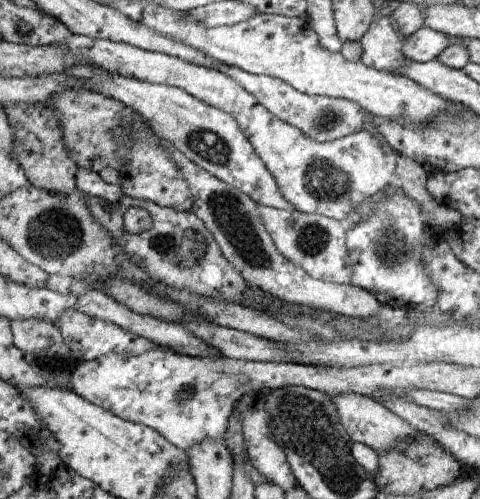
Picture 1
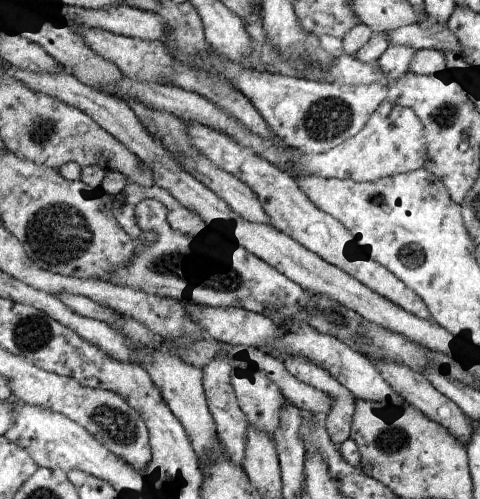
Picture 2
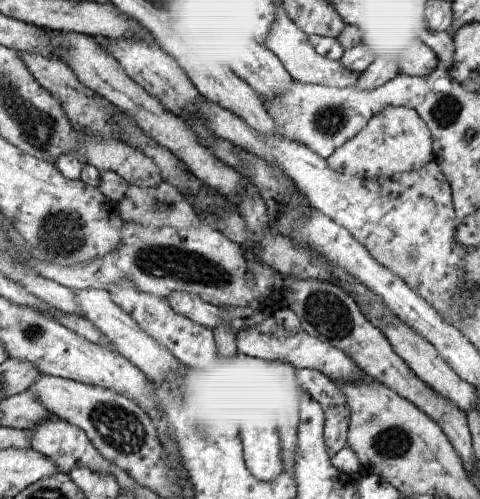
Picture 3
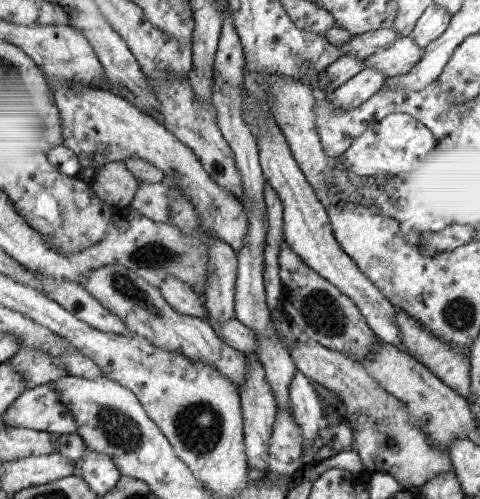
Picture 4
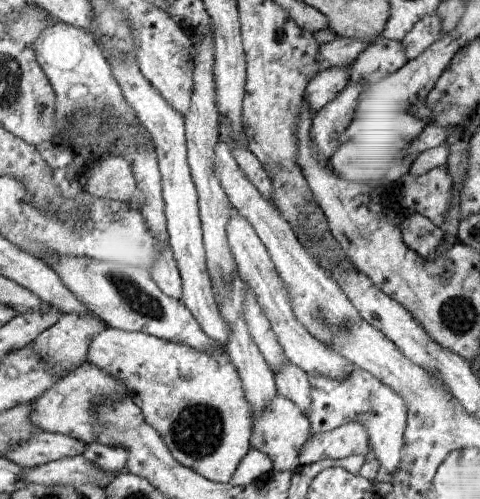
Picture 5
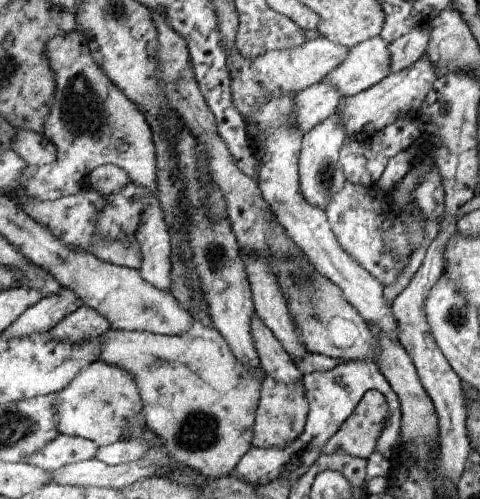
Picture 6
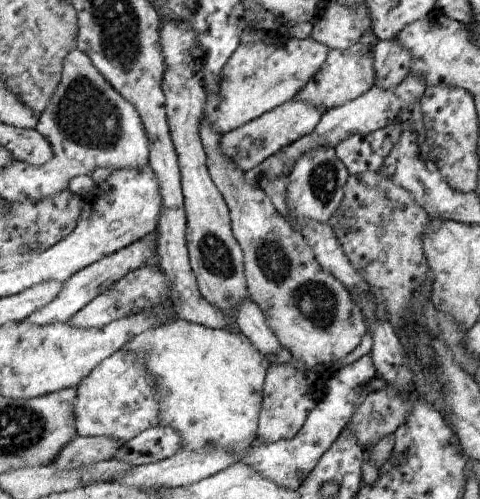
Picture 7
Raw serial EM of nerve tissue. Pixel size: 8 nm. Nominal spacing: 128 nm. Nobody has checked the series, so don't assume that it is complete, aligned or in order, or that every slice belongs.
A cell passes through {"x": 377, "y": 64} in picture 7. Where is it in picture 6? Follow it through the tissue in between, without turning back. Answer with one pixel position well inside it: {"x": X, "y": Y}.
{"x": 404, "y": 53}

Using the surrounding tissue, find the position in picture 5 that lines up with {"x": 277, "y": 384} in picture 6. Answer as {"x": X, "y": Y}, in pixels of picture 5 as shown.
{"x": 277, "y": 384}

